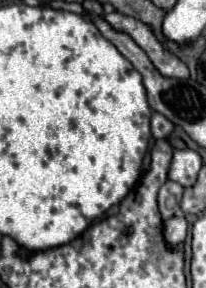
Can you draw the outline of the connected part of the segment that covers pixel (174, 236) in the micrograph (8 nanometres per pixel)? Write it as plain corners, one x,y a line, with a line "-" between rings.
171,217
169,221
165,221
163,237
169,249
177,249
179,243
183,243
187,237
187,221
183,217

